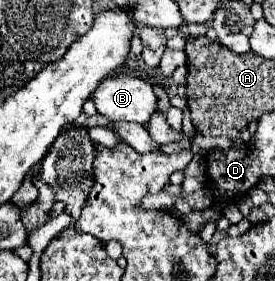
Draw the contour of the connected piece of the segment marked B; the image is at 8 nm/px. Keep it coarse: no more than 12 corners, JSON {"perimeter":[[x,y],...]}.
{"perimeter":[[130,75],[104,79],[92,95],[110,121],[148,123],[154,87]]}

